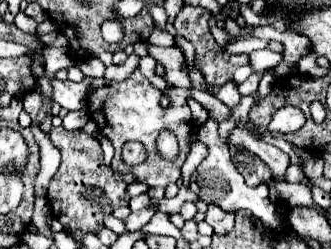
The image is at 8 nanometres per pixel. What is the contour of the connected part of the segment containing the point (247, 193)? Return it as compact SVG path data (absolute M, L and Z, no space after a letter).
M209 118L199 130L197 136L201 142L205 142L209 146L209 154L207 158L199 164L199 168L191 174L191 190L207 204L217 204L223 210L231 210L237 212L241 208L251 210L259 220L263 220L263 224L267 224L269 228L277 228L279 226L279 216L275 212L275 204L273 200L269 200L265 196L265 184L257 186L257 188L249 188L243 180L243 176L235 170L231 156L229 156L229 148L225 142L219 140L217 136L217 122L213 118Z

